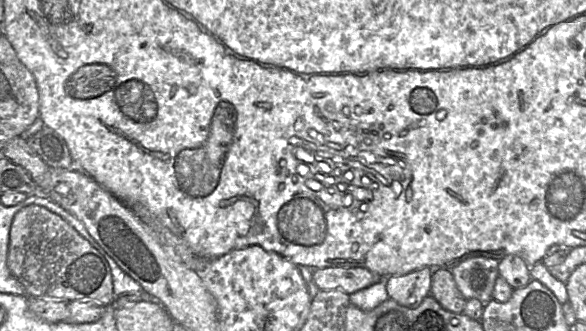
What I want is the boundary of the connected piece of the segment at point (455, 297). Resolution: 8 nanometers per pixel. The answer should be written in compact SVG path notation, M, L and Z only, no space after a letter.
M433 269L430 295L446 310L454 313L464 311L467 299L458 289L451 270Z

